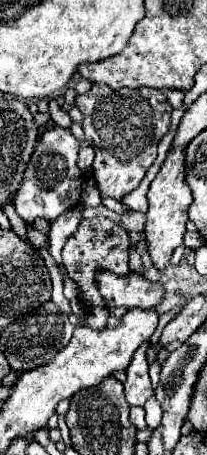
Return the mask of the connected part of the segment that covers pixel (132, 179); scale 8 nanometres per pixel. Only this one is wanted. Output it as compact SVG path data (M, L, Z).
M93 85L87 95L79 95L75 103L85 119L83 131L95 147L95 179L103 197L121 199L133 191L157 157L159 141L171 131L171 113L167 97L159 89L109 89Z

